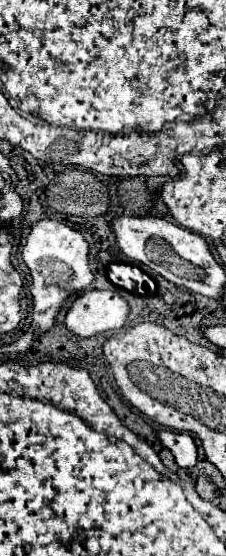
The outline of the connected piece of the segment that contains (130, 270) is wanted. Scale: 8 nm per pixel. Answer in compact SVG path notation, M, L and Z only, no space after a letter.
M112 263L108 267L107 276L118 288L140 296L155 296L155 281L139 267L126 263Z

